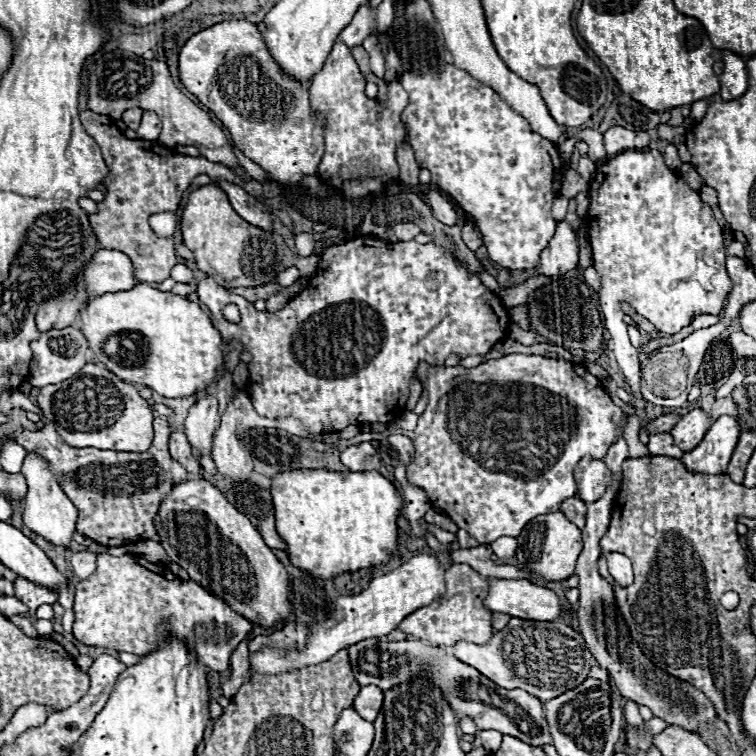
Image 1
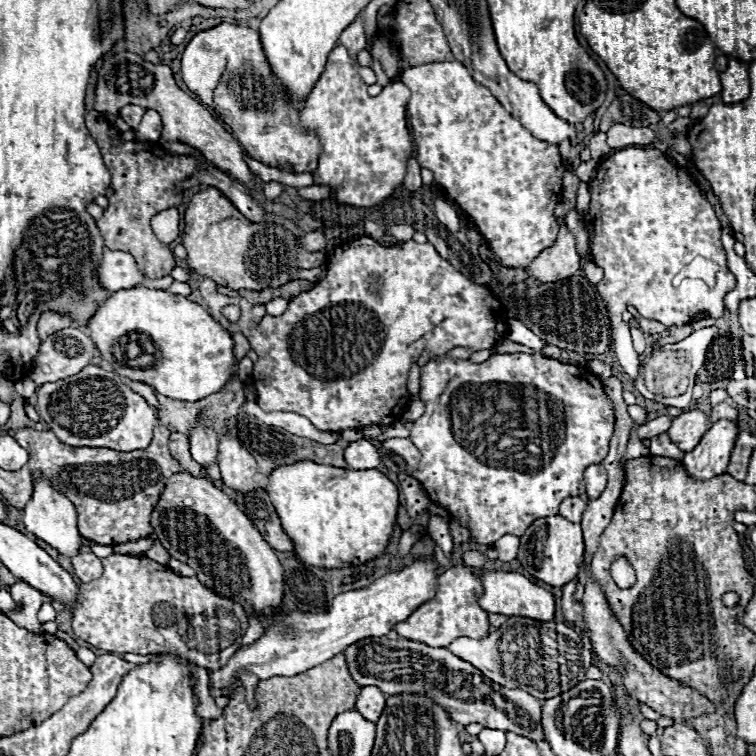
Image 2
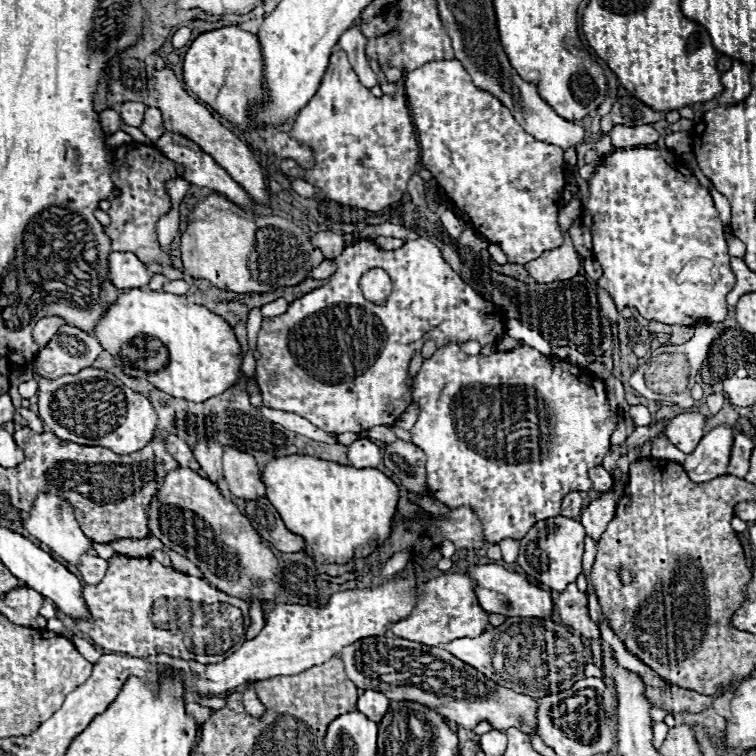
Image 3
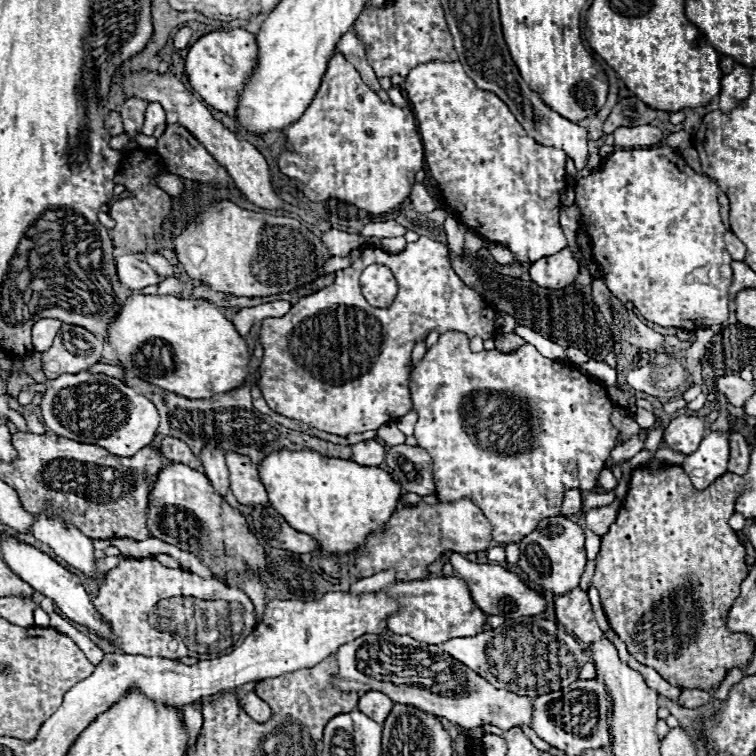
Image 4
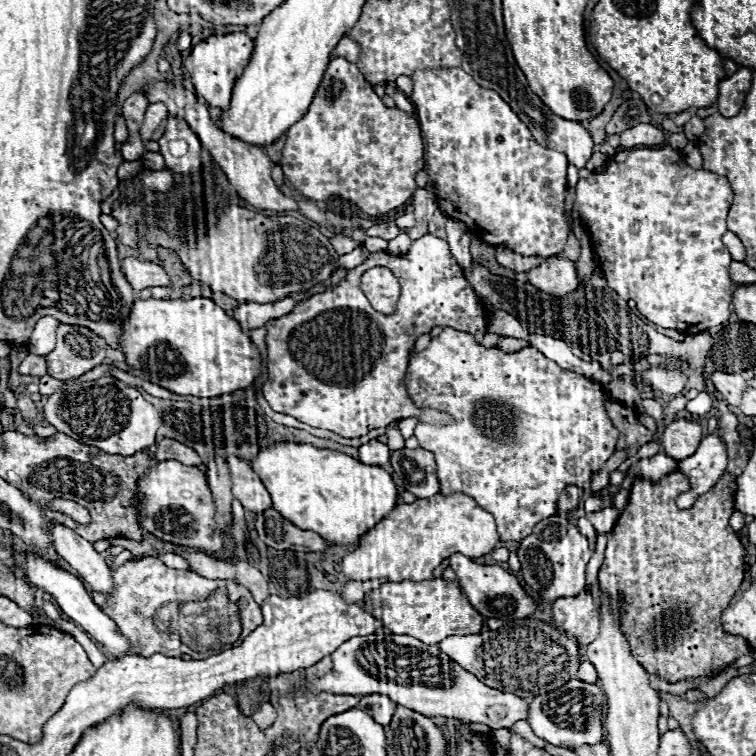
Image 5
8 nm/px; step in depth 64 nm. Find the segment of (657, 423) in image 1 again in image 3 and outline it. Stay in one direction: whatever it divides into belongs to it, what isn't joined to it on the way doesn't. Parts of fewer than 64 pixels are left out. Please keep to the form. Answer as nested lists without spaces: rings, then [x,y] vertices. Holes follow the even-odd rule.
[[[656,422],[656,424],[652,424],[652,426],[638,426],[638,428],[630,434],[630,438],[624,442],[624,446],[618,448],[618,452],[624,456],[624,454],[628,454],[628,450],[632,450],[632,448],[636,448],[636,446],[644,446],[644,442],[648,442],[650,438],[654,438],[654,436],[658,436],[658,434],[662,434],[662,432],[664,432],[664,422]]]

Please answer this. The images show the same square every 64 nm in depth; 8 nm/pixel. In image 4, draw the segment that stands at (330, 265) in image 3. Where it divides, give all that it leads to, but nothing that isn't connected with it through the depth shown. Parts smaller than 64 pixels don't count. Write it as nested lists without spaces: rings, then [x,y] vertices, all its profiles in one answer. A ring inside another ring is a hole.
[[[332,256],[326,264],[324,264],[324,272],[326,274],[332,274],[332,272],[338,272],[338,270],[344,270],[352,266],[352,256]]]

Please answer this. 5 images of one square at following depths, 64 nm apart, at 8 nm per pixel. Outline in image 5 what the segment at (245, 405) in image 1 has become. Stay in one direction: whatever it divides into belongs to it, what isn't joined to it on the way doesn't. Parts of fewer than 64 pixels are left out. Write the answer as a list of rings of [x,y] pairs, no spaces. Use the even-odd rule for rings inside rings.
[[[230,456],[228,466],[232,474],[232,492],[248,512],[262,514],[264,510],[272,508],[272,498],[268,490],[246,460]]]

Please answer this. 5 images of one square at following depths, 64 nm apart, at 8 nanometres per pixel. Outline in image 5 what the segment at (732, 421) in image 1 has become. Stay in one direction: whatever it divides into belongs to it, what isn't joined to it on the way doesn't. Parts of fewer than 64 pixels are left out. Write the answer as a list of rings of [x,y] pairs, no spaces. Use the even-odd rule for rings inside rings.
[[[716,434],[702,438],[698,450],[678,462],[678,470],[690,480],[690,490],[680,494],[676,504],[682,510],[688,510],[700,494],[712,490],[712,486],[726,472],[726,448],[722,438]]]

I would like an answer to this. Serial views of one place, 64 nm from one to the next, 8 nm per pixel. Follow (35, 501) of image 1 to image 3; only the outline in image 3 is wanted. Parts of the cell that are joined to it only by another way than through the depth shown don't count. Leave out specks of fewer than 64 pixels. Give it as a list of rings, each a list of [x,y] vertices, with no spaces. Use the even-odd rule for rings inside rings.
[[[40,494],[40,496],[36,498],[34,508],[32,508],[32,512],[28,514],[28,518],[26,518],[26,522],[24,522],[24,528],[26,528],[34,538],[38,538],[40,542],[48,544],[48,546],[50,546],[56,554],[60,554],[64,560],[68,560],[70,564],[76,564],[76,566],[80,564],[80,558],[92,550],[92,540],[88,540],[88,538],[82,534],[76,518],[74,518],[74,514],[72,514],[72,508],[68,508],[68,504],[64,504],[64,500],[60,500],[58,496],[52,496],[52,494]]]

